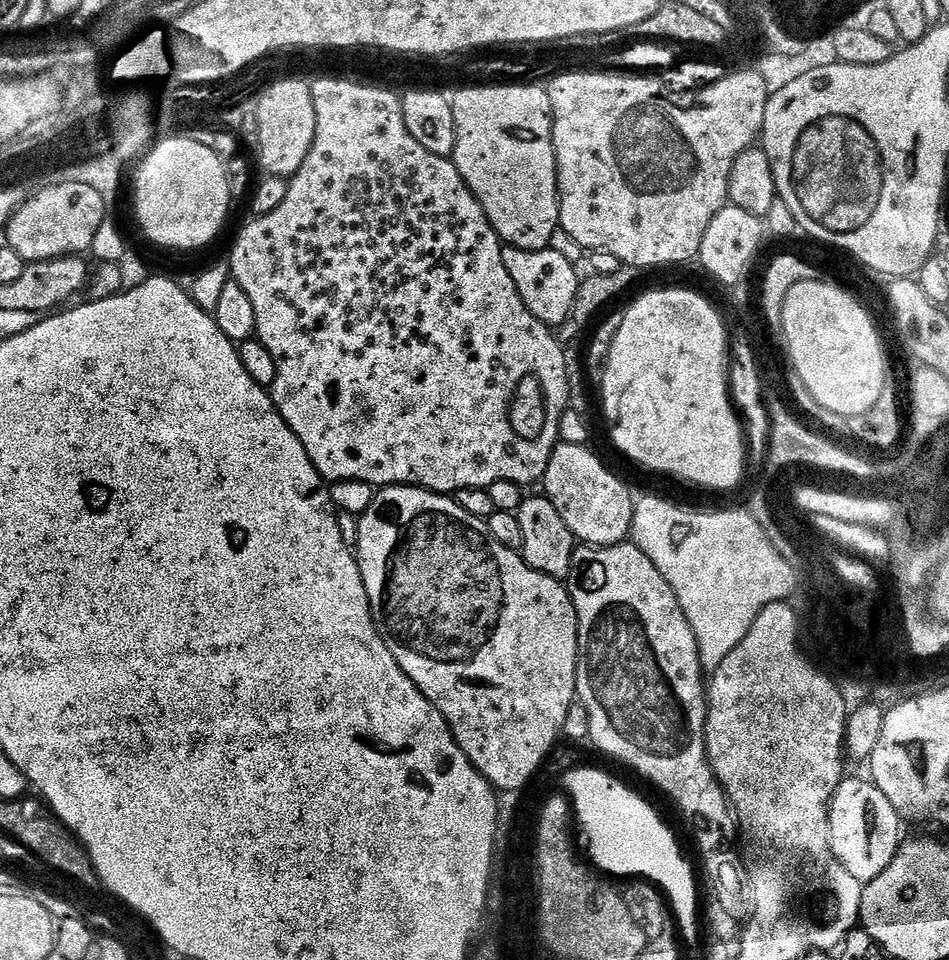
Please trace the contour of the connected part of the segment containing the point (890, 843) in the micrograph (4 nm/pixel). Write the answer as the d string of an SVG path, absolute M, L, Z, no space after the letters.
M851 776L840 781L838 790L834 790L834 798L828 803L830 850L834 850L834 858L842 862L853 878L866 885L894 862L902 843L902 821L898 810L890 806L890 798L886 798L871 779L859 780Z

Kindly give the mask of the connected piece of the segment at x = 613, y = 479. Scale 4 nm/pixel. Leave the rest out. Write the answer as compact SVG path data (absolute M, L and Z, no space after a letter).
M557 443L544 471L546 496L581 545L605 548L625 543L632 531L634 495L590 449L582 444Z

